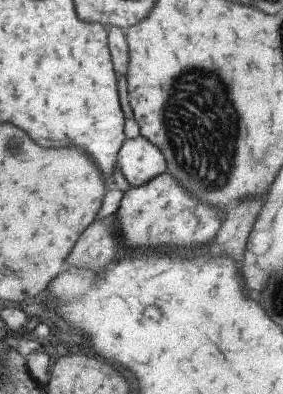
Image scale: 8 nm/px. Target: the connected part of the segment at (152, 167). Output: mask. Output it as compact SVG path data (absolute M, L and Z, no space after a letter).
M143 137L125 139L116 154L116 166L130 187L138 187L166 172L162 154Z

